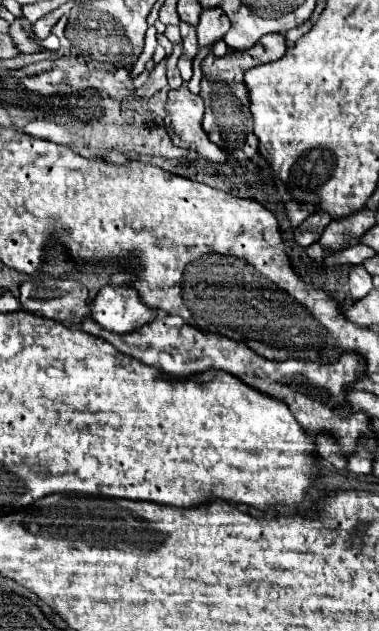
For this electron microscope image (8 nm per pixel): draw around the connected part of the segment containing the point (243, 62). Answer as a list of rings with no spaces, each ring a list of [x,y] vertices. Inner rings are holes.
[[[280,33],[262,37],[262,41],[248,51],[228,51],[226,57],[218,59],[212,53],[202,61],[202,91],[206,113],[202,129],[208,133],[210,141],[216,143],[222,151],[234,155],[236,159],[254,159],[258,155],[258,139],[252,131],[250,117],[250,97],[244,85],[244,71],[250,67],[262,65],[264,61],[278,61],[286,53],[286,39]]]

